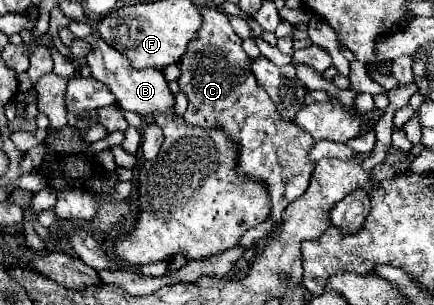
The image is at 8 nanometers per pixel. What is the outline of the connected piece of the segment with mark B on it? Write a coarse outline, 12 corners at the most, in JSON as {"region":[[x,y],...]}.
{"region":[[100,40],[88,56],[92,76],[120,108],[140,114],[174,112],[174,96],[156,68],[132,70]]}

